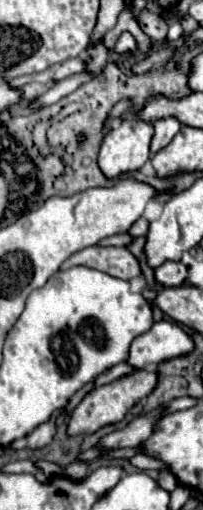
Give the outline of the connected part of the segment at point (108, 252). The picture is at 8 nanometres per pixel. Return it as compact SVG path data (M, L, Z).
M97 245L87 247L87 249L71 255L61 265L61 269L71 269L77 265L99 269L111 277L119 277L125 281L141 275L137 259L125 247L97 247Z

